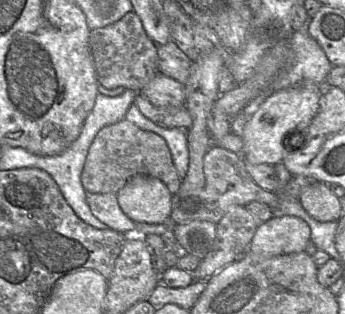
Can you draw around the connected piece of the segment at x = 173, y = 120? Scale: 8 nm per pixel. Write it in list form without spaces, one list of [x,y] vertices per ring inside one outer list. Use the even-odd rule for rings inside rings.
[[[137,93],[133,102],[140,112],[154,123],[167,128],[189,129],[192,118],[186,105],[158,107]]]

